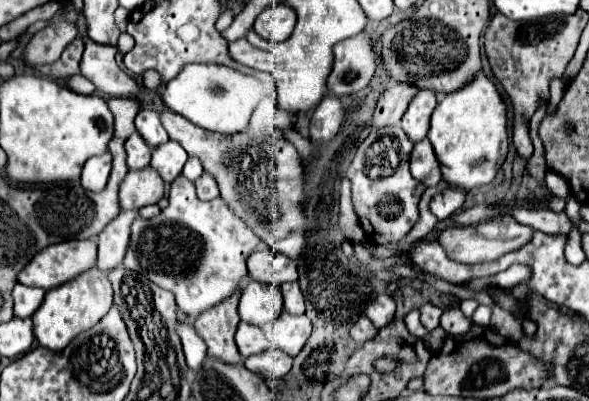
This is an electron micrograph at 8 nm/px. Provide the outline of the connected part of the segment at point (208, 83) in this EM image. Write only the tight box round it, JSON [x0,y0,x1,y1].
[163,65,263,133]

